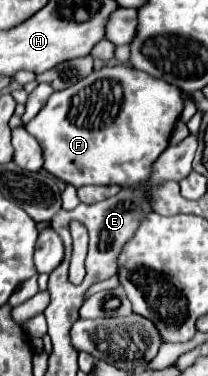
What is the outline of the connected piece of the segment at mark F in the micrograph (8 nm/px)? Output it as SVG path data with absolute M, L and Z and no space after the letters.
M127 64L105 66L81 78L77 84L53 92L41 112L25 124L25 130L43 148L45 170L77 188L87 184L101 186L135 186L151 176L151 166L159 154L169 146L169 136L183 110L179 90L165 80L157 80L147 72L131 68Z

